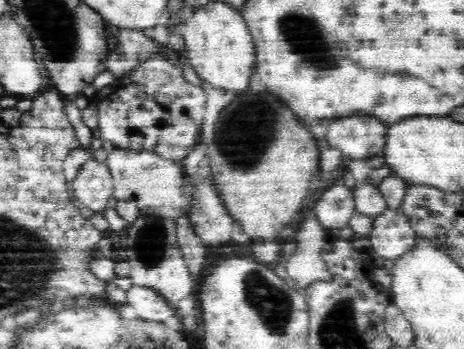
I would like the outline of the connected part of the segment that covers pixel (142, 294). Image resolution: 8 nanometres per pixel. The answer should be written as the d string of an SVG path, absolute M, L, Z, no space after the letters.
M133 286L128 290L128 304L144 320L165 323L168 318L178 316L176 306L162 298L153 288Z

